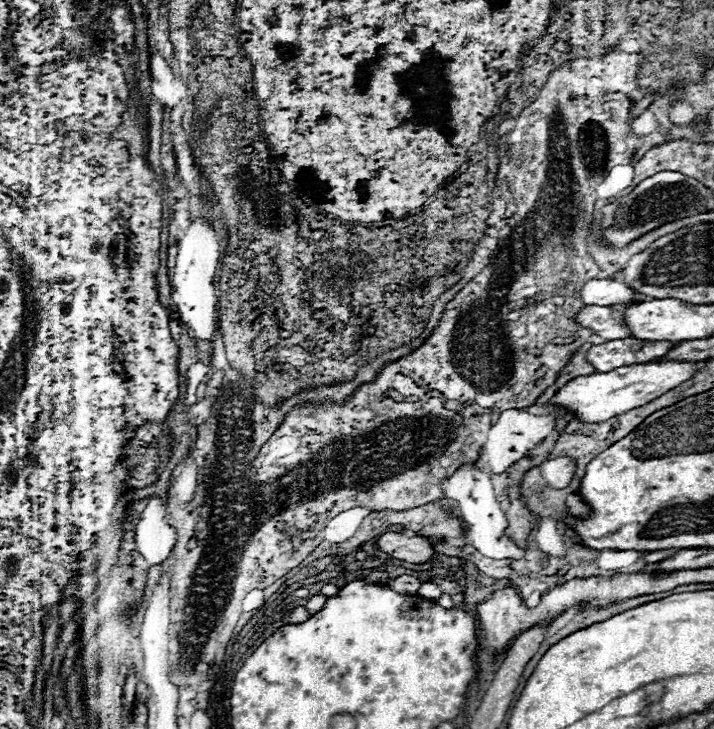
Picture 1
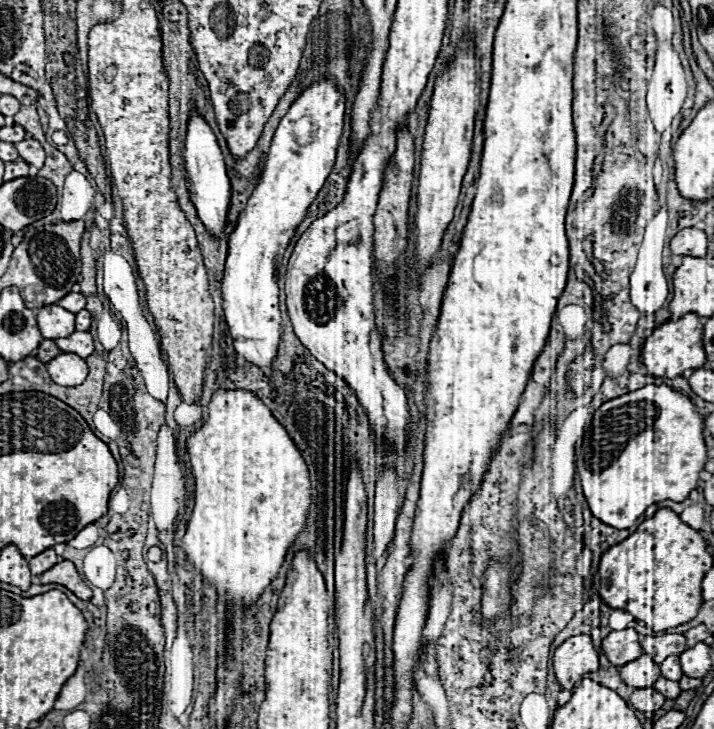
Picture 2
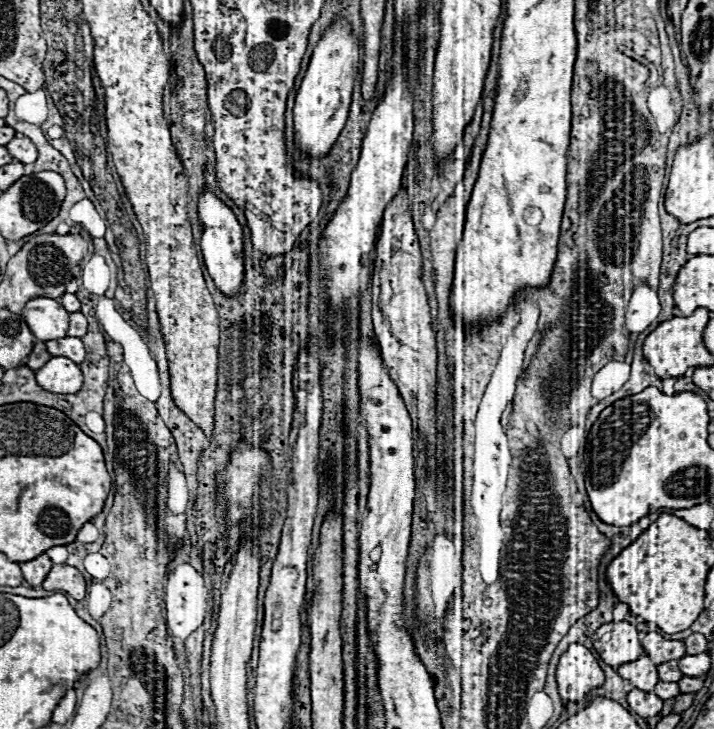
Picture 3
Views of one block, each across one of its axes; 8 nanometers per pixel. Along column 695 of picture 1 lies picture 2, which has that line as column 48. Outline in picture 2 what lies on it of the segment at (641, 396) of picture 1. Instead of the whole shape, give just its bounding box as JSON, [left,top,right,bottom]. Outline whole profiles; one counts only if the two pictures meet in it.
[48,354,88,388]

